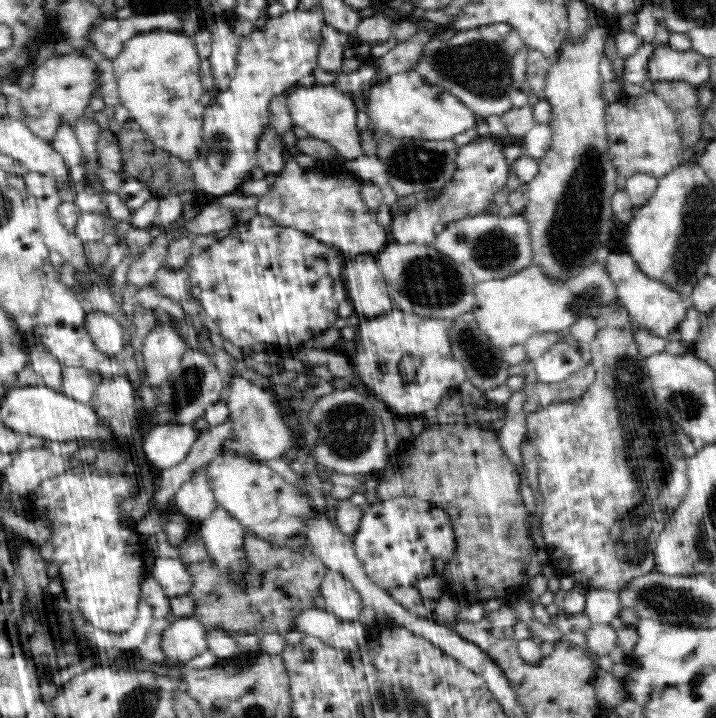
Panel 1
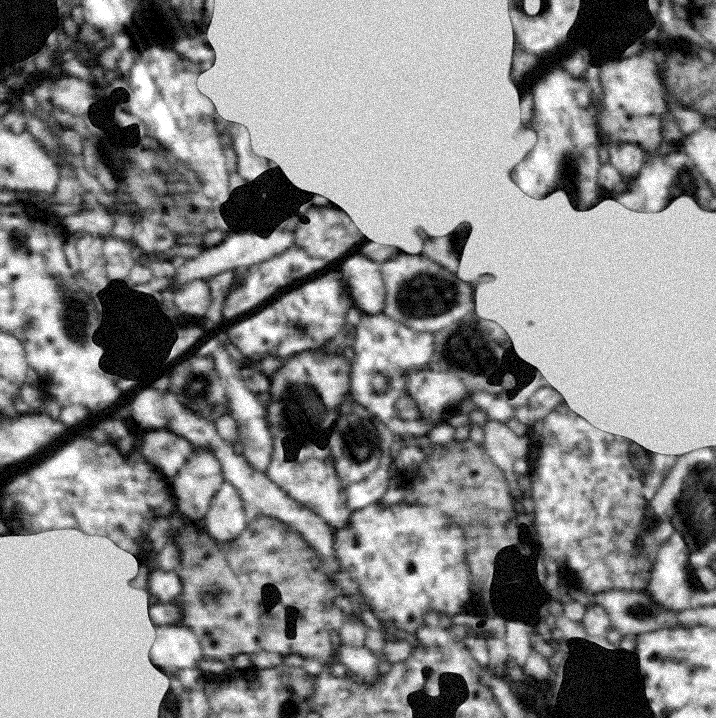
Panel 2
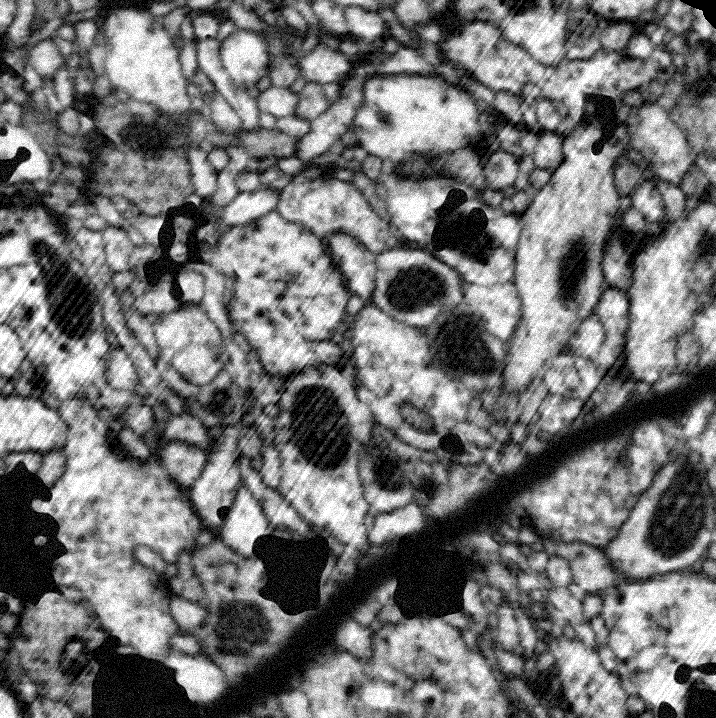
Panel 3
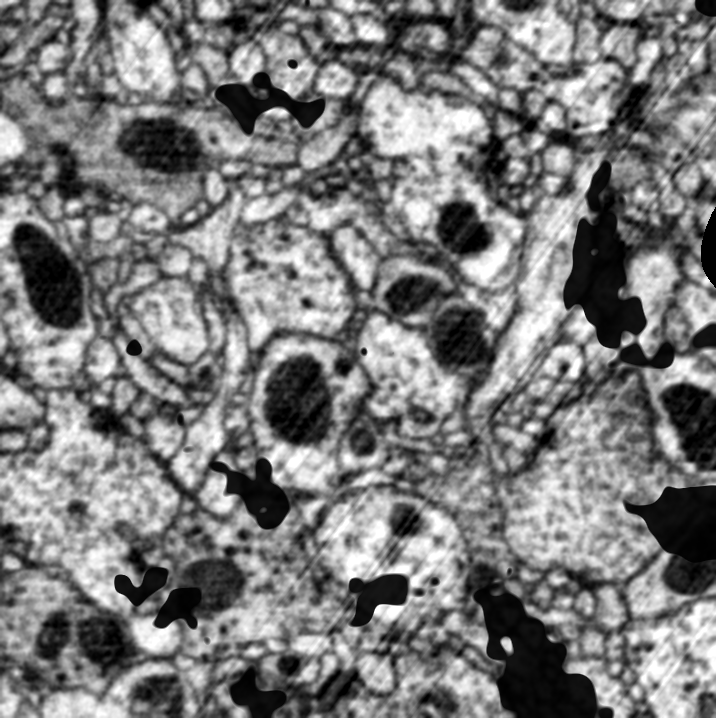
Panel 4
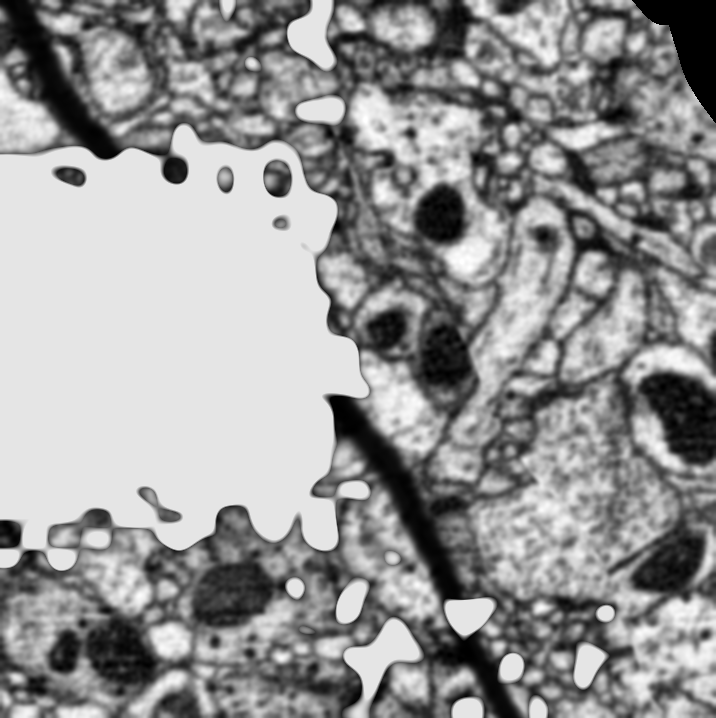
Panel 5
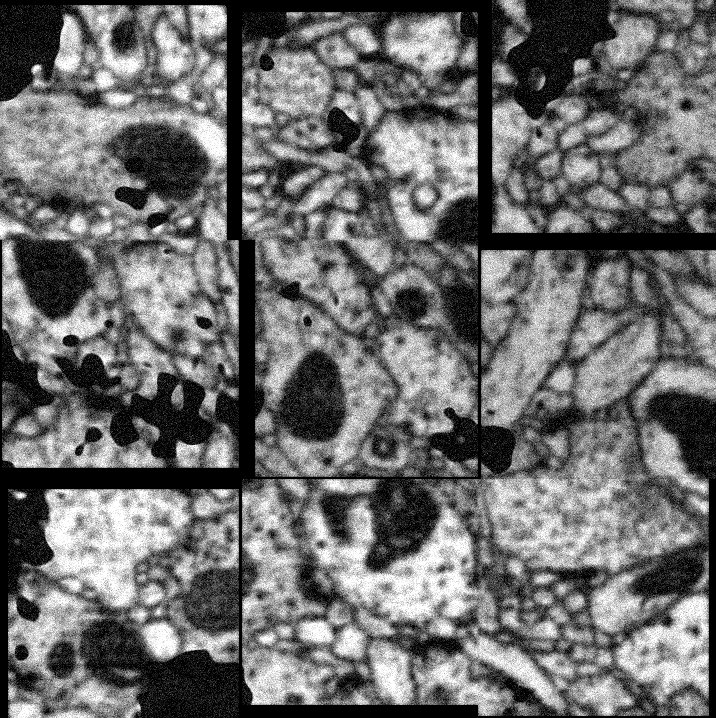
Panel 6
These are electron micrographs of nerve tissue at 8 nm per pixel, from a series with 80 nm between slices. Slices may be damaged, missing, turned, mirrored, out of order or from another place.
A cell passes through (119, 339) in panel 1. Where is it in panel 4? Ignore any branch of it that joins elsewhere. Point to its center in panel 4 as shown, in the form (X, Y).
(102, 359)

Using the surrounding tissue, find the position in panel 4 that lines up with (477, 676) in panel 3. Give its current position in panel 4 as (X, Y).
(482, 689)

